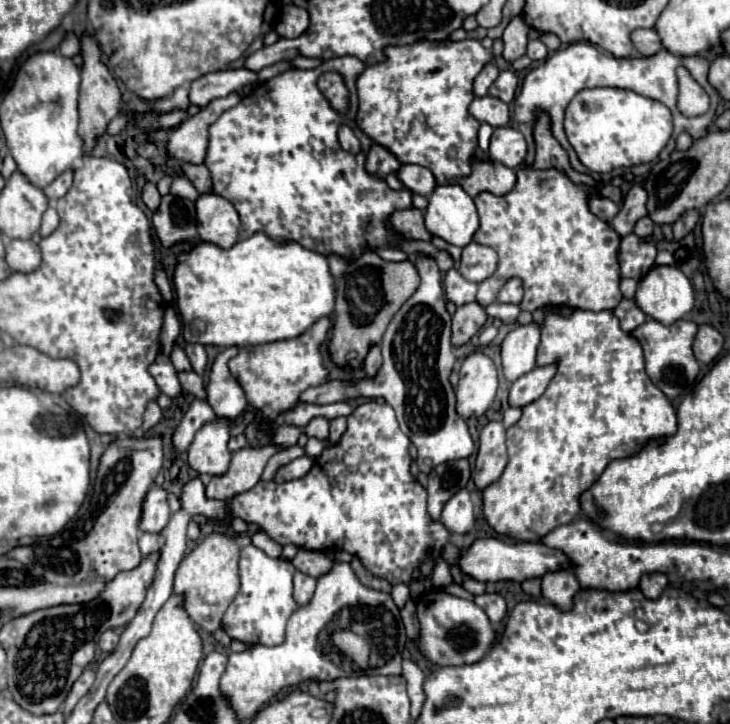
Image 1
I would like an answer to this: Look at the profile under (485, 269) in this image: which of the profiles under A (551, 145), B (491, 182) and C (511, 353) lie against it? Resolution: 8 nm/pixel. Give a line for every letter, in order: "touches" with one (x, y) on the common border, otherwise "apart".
A: apart
B: apart
C: apart

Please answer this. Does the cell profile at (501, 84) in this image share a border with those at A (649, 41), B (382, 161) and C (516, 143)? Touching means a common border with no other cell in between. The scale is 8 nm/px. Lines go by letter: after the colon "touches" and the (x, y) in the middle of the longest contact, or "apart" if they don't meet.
A: apart
B: apart
C: apart

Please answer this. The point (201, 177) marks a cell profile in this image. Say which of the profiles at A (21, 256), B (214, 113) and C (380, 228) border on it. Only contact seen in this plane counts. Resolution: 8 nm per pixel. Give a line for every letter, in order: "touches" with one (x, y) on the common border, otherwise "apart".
A: apart
B: touches (193, 163)
C: touches (210, 176)

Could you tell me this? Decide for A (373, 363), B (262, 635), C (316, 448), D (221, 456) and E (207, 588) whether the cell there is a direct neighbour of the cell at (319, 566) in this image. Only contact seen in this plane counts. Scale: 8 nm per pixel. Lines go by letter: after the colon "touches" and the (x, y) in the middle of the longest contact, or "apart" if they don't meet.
A: apart
B: touches (293, 565)
C: apart
D: apart
E: apart

